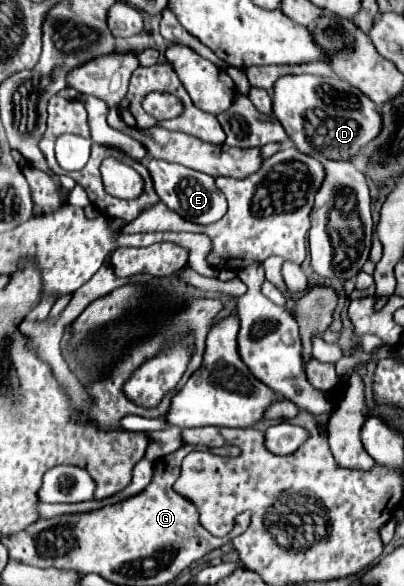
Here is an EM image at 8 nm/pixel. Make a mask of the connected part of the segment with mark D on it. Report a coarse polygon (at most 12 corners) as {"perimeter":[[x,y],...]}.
{"perimeter":[[285,75],[273,115],[311,157],[349,161],[381,107],[339,77]]}

